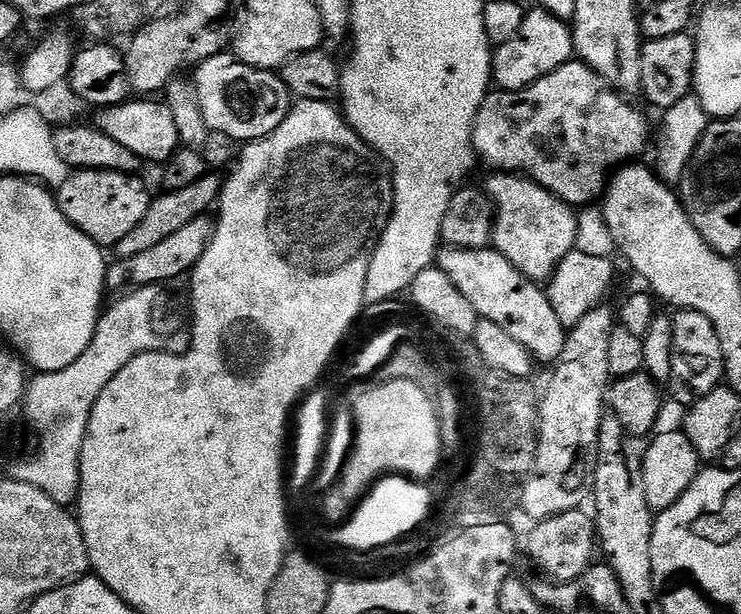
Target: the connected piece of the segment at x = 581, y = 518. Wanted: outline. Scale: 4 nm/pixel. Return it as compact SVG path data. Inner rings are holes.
M583 507L575 508L562 514L554 514L545 520L537 520L531 525L532 533L528 536L528 556L541 568L543 575L553 582L570 584L579 581L580 577L592 567L598 552L596 539L596 521L591 511L584 512Z

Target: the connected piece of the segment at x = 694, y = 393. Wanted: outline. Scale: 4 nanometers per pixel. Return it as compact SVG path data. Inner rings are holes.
M686 308L672 316L672 353L670 354L670 378L672 396L683 406L696 404L710 390L721 387L725 379L722 342L718 342L718 330L706 314Z

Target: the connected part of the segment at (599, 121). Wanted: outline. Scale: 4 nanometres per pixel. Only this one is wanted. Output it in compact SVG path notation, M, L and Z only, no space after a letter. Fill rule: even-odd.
M573 58L546 78L517 92L489 91L472 127L475 159L496 172L523 174L573 206L592 206L603 197L610 174L625 162L635 161L648 144L648 120L590 66Z

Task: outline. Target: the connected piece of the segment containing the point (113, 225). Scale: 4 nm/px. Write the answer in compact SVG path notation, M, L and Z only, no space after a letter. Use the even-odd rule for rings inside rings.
M106 170L73 171L62 182L62 186L55 193L58 206L62 214L78 230L82 230L95 244L101 246L115 246L142 222L146 210L153 202L148 196L148 188L140 181L141 177L126 172L107 172Z

